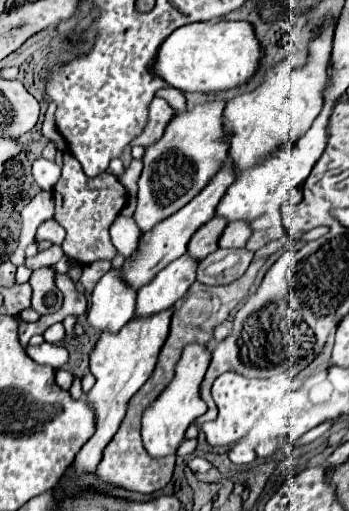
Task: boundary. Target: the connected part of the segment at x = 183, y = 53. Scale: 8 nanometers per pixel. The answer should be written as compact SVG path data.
M196 21L176 29L156 55L154 73L168 85L188 93L218 93L248 83L264 57L254 25L248 21Z

